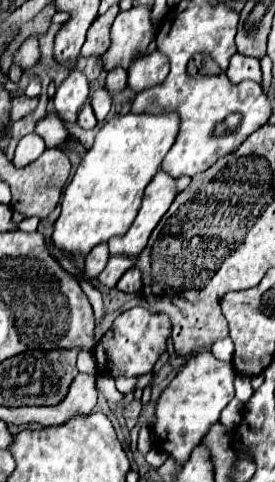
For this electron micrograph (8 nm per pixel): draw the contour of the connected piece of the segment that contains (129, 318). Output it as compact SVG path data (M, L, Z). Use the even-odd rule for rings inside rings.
M140 306L122 312L96 346L94 356L96 356L98 374L118 378L118 376L142 376L152 372L158 358L166 352L170 330L172 324L166 314L152 314Z

